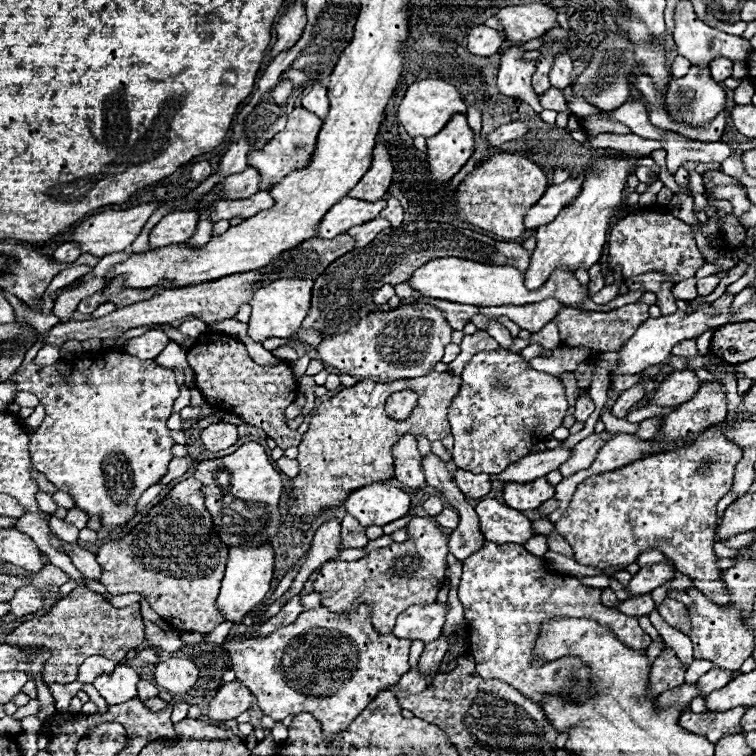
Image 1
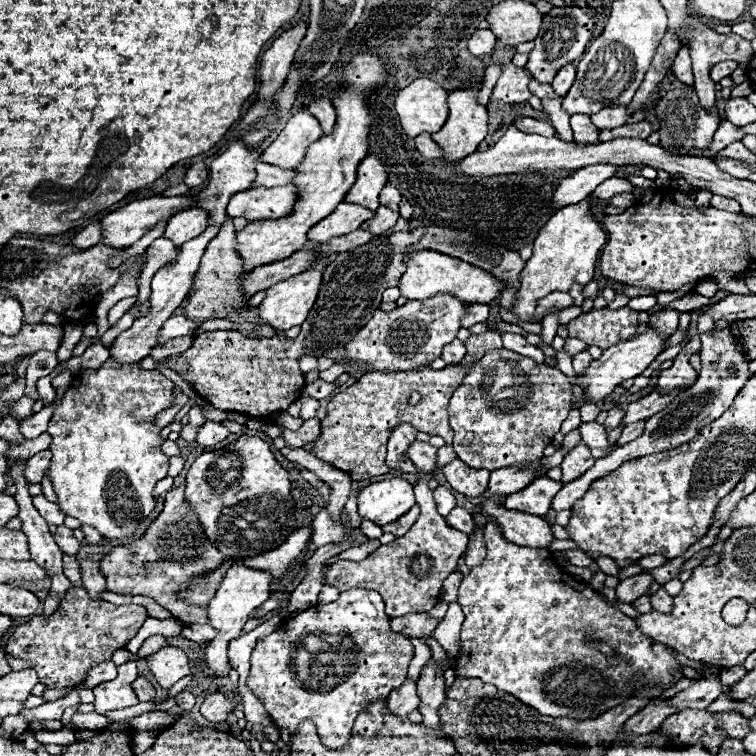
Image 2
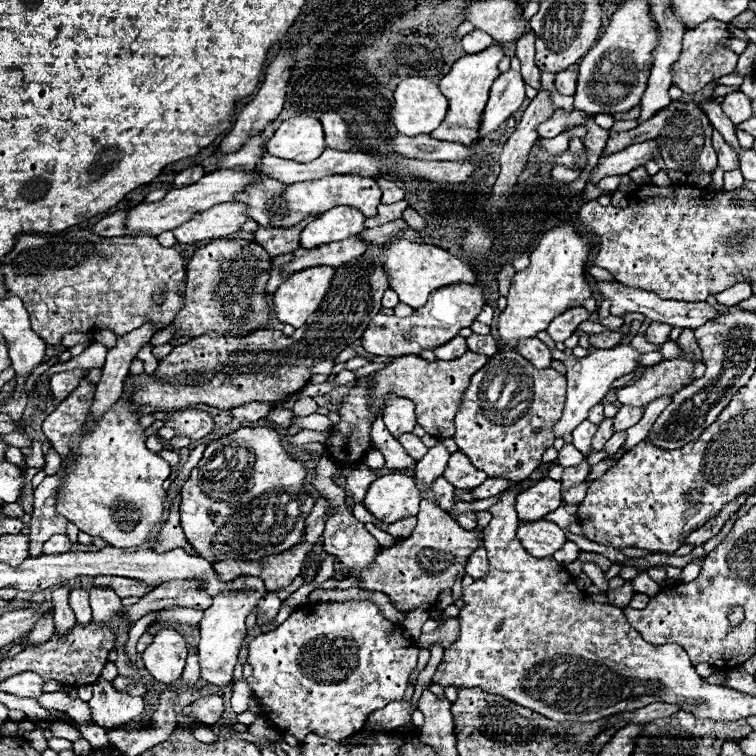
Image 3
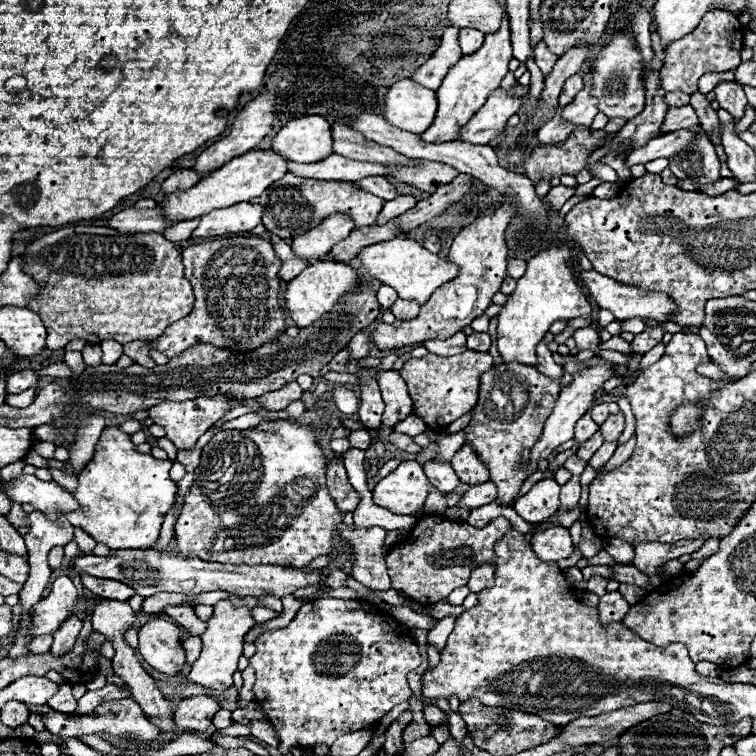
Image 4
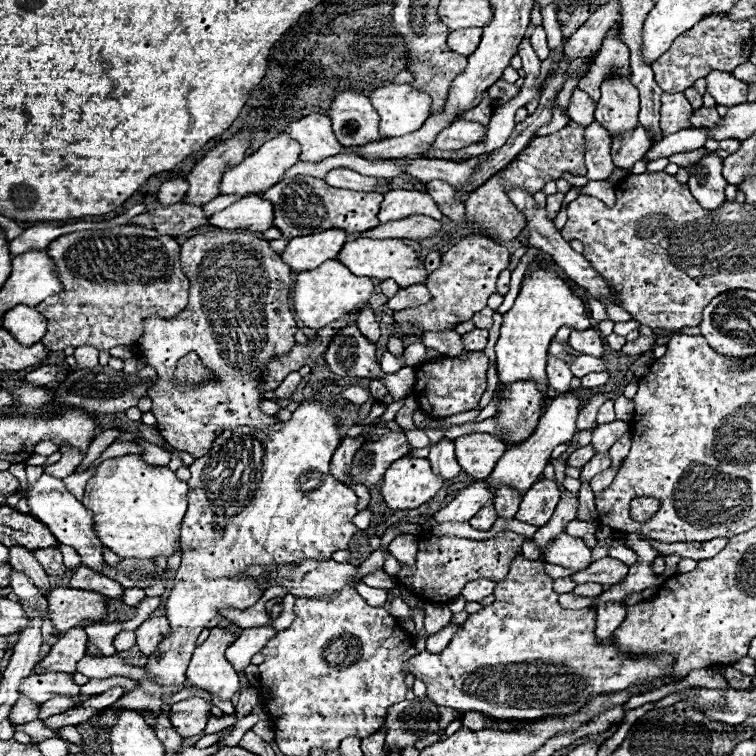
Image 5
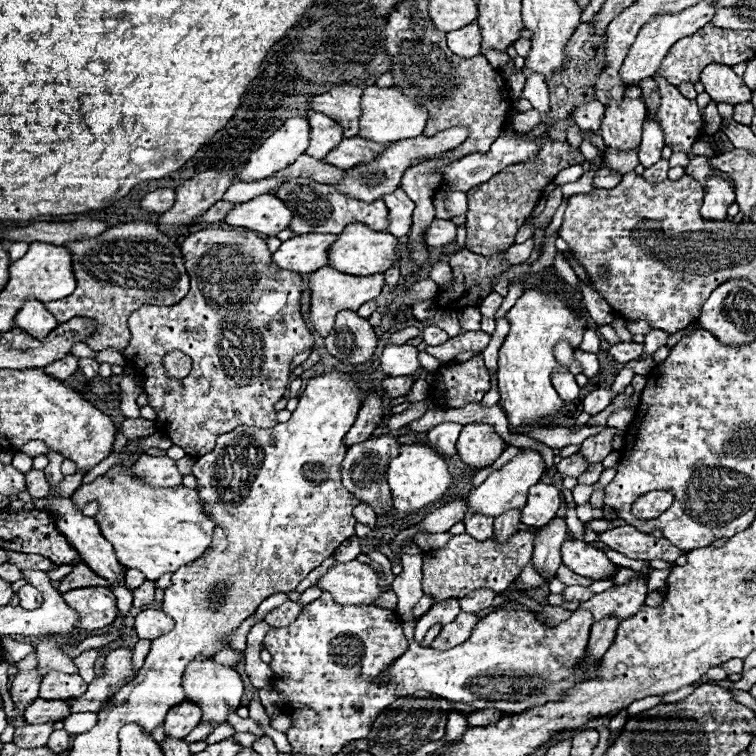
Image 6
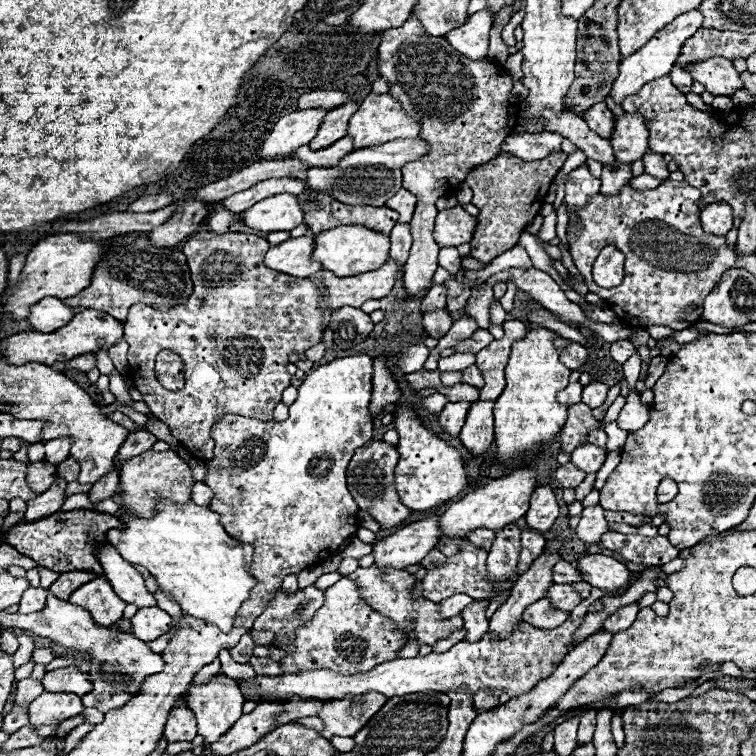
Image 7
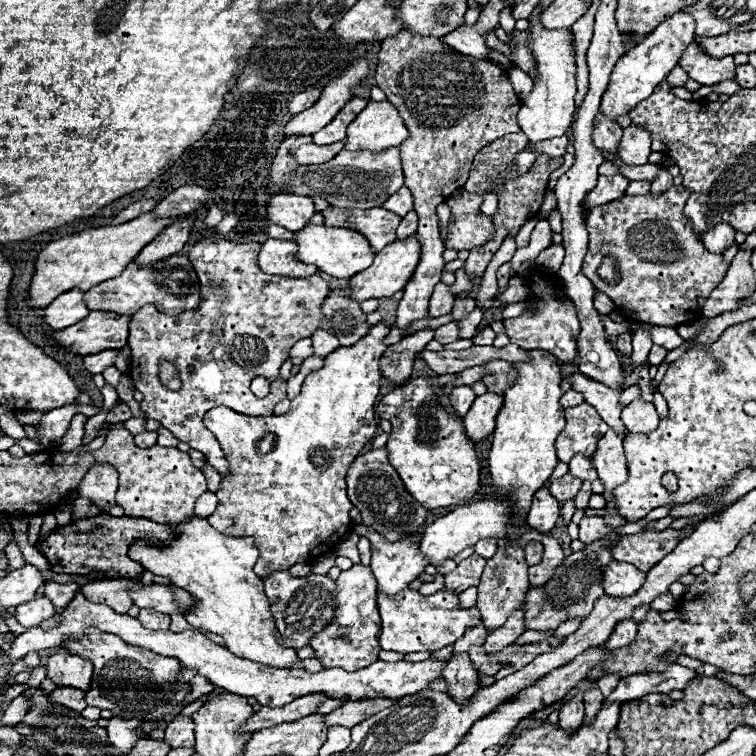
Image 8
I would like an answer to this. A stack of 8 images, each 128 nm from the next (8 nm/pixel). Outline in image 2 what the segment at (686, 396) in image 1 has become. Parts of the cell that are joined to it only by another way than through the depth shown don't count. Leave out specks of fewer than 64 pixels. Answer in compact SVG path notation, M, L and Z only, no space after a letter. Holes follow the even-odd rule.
M676 388L674 392L670 392L668 396L662 396L658 390L654 390L652 394L628 404L626 412L624 412L624 424L634 424L640 420L648 420L648 416L654 416L656 412L660 412L664 406L668 406L668 402L672 402L672 398L680 392L680 388Z

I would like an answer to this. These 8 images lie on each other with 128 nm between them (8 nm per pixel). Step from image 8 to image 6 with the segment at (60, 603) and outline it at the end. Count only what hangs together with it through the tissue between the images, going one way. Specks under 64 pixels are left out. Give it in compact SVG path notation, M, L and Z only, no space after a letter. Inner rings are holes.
M76 564L72 568L72 572L60 582L58 592L64 594L64 592L70 592L74 588L88 588L88 586L110 586L110 582L100 578L98 574L94 574L86 564Z

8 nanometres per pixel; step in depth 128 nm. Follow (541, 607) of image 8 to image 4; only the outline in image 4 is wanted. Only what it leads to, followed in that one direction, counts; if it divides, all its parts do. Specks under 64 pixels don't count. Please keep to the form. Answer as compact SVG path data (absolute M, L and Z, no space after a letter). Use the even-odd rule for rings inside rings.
M592 576L592 578L586 582L586 592L592 592L592 594L602 596L602 594L606 592L606 584L608 584L606 578L602 578L602 576Z

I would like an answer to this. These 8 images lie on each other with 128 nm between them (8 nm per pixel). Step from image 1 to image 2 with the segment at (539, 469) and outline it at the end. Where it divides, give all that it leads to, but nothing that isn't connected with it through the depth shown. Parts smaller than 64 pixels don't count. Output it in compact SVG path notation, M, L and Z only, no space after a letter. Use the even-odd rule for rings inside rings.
M534 462L532 466L512 466L512 468L500 468L496 472L490 474L490 484L486 488L486 492L490 494L502 494L508 496L512 492L518 492L522 488L526 488L536 474L536 468L540 466L540 462Z

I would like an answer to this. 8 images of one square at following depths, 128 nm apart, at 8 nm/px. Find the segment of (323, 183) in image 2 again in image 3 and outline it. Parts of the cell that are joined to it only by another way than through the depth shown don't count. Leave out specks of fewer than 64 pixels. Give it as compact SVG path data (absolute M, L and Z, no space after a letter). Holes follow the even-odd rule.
M312 218L296 224L294 228L260 228L258 232L254 232L254 242L258 242L260 246L264 246L264 250L276 258L280 254L292 252L296 248L300 248L298 242L298 234L304 230L304 226L310 222Z

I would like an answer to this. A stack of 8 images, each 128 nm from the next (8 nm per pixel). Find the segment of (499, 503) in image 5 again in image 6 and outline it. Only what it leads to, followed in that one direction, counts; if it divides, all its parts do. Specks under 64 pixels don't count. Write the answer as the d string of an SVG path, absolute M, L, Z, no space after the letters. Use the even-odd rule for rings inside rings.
M504 512L502 516L498 516L494 520L494 540L504 544L510 536L514 536L518 532L518 524L520 524L520 512Z

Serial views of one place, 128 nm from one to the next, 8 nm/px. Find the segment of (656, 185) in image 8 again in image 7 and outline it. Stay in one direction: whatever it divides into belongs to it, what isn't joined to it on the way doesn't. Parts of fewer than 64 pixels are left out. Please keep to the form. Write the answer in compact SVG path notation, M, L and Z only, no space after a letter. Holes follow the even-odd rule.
M646 150L646 154L644 154L644 158L642 158L642 160L644 160L644 164L646 164L646 172L648 172L650 176L658 178L660 182L668 180L670 172L668 172L668 168L666 168L666 162L662 160L662 156L660 156L660 154L654 154L654 152Z

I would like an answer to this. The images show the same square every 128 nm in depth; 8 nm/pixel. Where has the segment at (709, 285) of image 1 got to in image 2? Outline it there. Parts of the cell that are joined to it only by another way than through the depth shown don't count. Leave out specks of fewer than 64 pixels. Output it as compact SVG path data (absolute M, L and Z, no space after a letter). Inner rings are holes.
M702 280L702 282L699 282L695 286L694 290L702 296L711 298L718 291L718 286L717 283L713 280Z

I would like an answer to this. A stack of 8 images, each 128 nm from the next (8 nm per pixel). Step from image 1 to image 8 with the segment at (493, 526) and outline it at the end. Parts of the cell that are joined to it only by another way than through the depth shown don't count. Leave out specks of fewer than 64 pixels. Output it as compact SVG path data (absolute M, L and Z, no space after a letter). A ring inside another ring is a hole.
M616 562L608 564L604 570L604 590L608 596L622 598L622 596L632 596L644 586L644 572L640 572L636 566L626 564L626 562Z

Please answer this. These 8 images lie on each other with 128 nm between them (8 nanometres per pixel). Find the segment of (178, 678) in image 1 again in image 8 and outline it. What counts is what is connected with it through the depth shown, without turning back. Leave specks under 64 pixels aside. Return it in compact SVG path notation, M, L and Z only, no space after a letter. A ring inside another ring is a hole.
M142 608L138 620L148 630L168 630L170 626L170 616L164 616L162 612L156 612L152 608Z

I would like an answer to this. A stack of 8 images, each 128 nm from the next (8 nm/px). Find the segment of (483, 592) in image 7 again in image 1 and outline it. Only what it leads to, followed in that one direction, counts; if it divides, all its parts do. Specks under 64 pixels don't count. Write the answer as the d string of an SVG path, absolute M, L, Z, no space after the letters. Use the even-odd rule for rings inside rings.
M426 516L426 552L416 554L416 540L414 546L406 542L398 544L392 542L386 548L370 552L366 558L354 560L354 562L342 562L332 560L322 564L320 572L314 574L314 592L322 592L322 606L330 608L332 612L344 612L348 608L354 608L362 602L366 602L372 608L372 624L376 632L390 634L394 628L396 616L406 610L408 606L426 606L436 602L442 588L442 580L446 576L446 556L448 556L448 536L440 530L434 516ZM392 580L404 580L404 582L392 582ZM424 594L424 596L420 596Z

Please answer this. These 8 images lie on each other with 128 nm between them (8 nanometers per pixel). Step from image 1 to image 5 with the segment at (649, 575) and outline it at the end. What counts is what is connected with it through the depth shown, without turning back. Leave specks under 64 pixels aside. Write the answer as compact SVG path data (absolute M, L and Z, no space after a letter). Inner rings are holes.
M606 604L596 608L596 638L608 640L612 638L614 630L624 622L626 606L622 604Z

